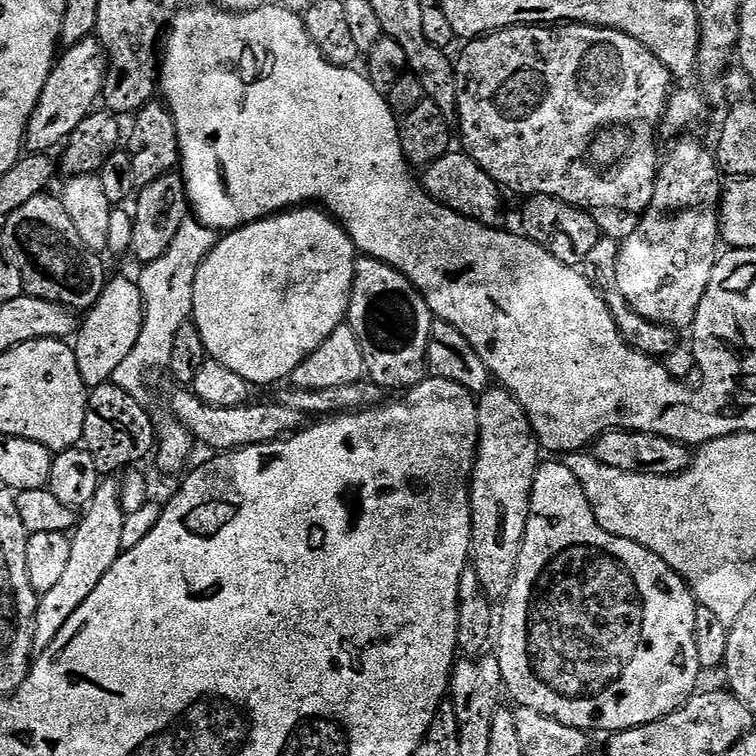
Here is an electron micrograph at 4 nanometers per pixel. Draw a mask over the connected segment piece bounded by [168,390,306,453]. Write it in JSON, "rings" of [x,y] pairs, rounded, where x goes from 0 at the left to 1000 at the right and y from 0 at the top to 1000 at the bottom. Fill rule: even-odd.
{"rings":[[[233,516],[224,526],[228,538],[226,549],[253,574],[255,583],[271,587],[275,593],[286,593],[287,599],[306,598],[313,593],[329,593],[337,587],[356,587],[364,582],[374,582],[403,565],[405,550],[388,538],[366,532],[358,534],[337,534],[329,532],[315,537],[280,537],[267,532],[253,516]]]}

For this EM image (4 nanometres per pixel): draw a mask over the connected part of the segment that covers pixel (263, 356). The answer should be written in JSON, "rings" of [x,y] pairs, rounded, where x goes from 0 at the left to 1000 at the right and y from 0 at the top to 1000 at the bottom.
{"rings":[[[398,272],[362,286],[353,286],[335,296],[327,296],[323,302],[313,302],[311,307],[292,311],[282,328],[275,332],[275,340],[267,347],[262,362],[257,368],[254,380],[254,415],[251,422],[262,431],[262,442],[267,442],[267,452],[272,458],[276,472],[294,484],[310,489],[310,495],[327,503],[329,509],[365,508],[380,504],[396,481],[403,476],[411,466],[421,463],[447,430],[456,427],[460,417],[460,401],[466,388],[468,373],[468,352],[474,335],[466,323],[466,316],[455,307],[452,298],[440,291],[433,280],[418,272]]]}

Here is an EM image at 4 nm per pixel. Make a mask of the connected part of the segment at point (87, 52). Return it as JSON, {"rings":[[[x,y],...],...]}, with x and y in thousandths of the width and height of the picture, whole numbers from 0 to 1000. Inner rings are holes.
{"rings":[[[126,50],[89,60],[75,73],[66,93],[66,103],[61,103],[61,114],[37,156],[32,173],[32,196],[37,201],[67,202],[67,196],[78,197],[90,180],[103,172],[108,156],[120,151],[134,131],[139,89],[138,63]]]}

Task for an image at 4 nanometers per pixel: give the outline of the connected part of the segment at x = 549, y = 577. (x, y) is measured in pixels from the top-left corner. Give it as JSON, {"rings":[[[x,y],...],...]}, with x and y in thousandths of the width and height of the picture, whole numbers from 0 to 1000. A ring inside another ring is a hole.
{"rings":[[[742,618],[741,624],[716,622],[709,626],[709,636],[704,644],[701,659],[701,680],[696,690],[696,706],[690,717],[690,728],[685,738],[685,749],[680,759],[680,770],[675,775],[665,795],[667,811],[659,815],[659,849],[661,862],[659,872],[667,909],[671,919],[679,921],[689,937],[712,939],[712,944],[722,944],[749,960],[784,966],[790,963],[798,971],[821,968],[839,960],[849,960],[865,955],[877,947],[885,947],[893,937],[899,935],[911,921],[922,914],[921,903],[926,899],[929,885],[923,876],[923,854],[918,849],[918,812],[922,807],[921,790],[905,771],[905,766],[894,758],[876,738],[870,738],[860,728],[844,722],[844,717],[833,717],[828,712],[808,709],[786,685],[780,675],[780,664],[759,627],[753,619]]]}

